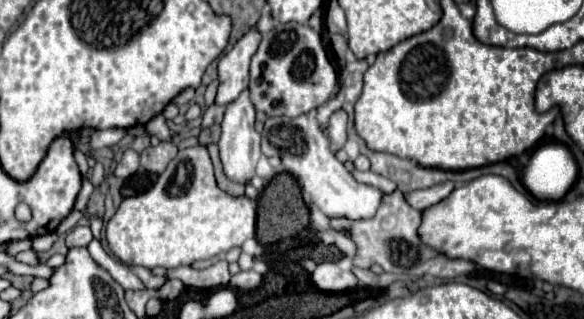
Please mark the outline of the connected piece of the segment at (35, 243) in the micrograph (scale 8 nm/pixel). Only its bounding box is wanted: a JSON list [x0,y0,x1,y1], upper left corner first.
[31,232,57,250]

